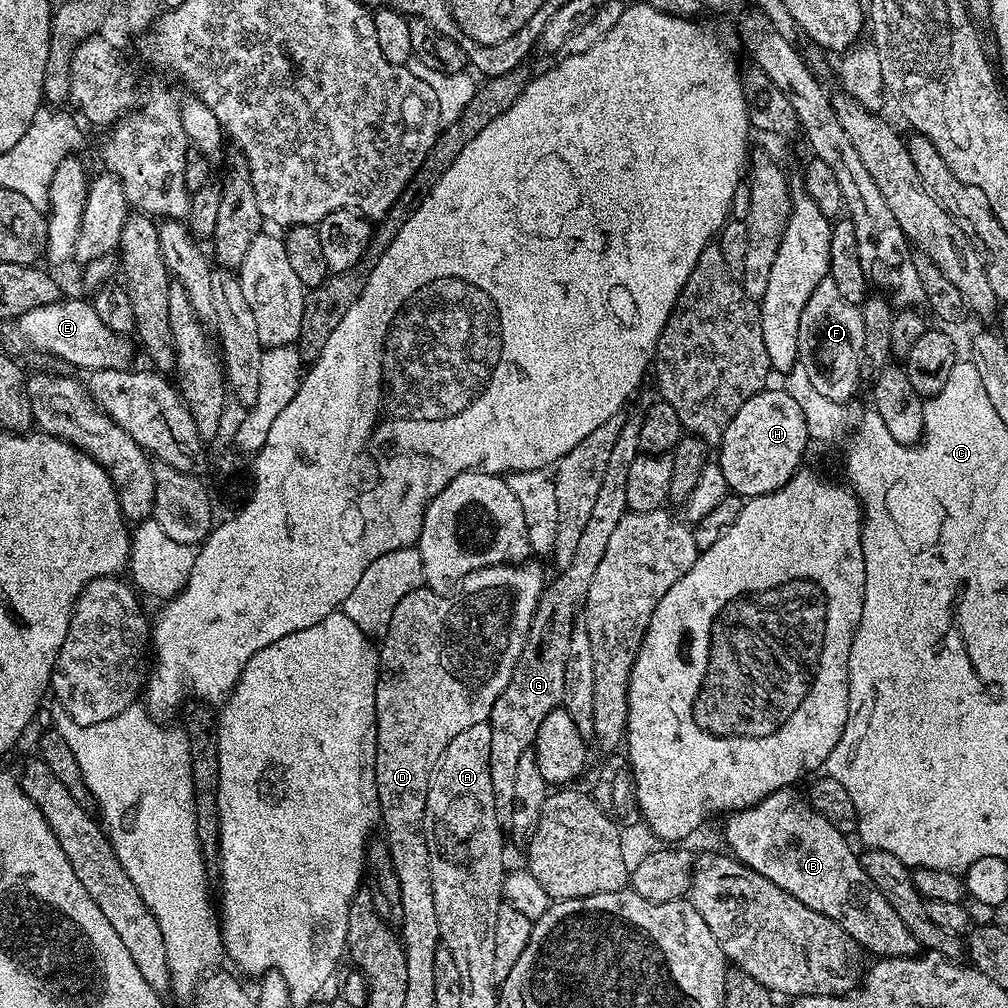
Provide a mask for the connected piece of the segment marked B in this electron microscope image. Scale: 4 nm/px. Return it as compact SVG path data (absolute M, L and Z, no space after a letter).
M779 788L754 806L731 813L725 820L728 821L724 824L724 840L735 859L786 890L786 894L794 894L802 906L834 918L865 953L873 952L873 957L883 958L915 956L921 951L894 906L866 878L857 849L848 845L849 837L826 822L801 793L799 796L792 788Z

